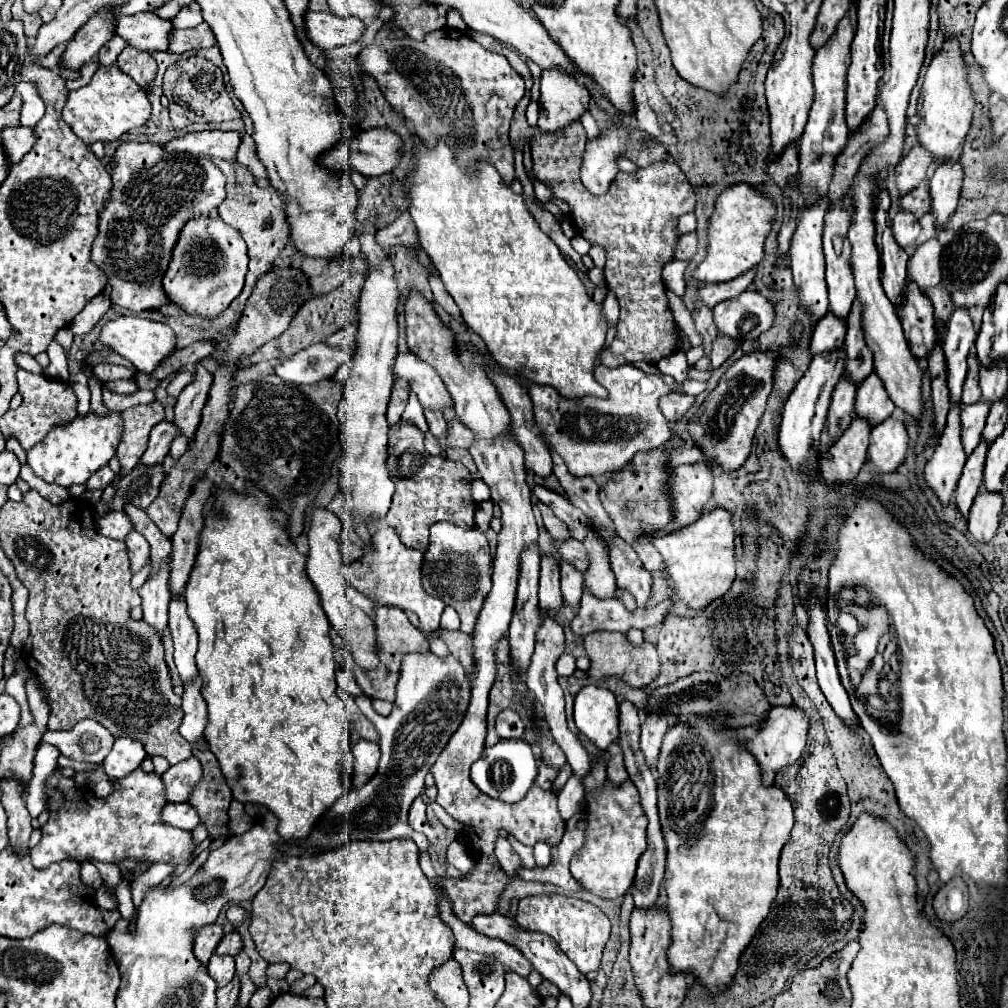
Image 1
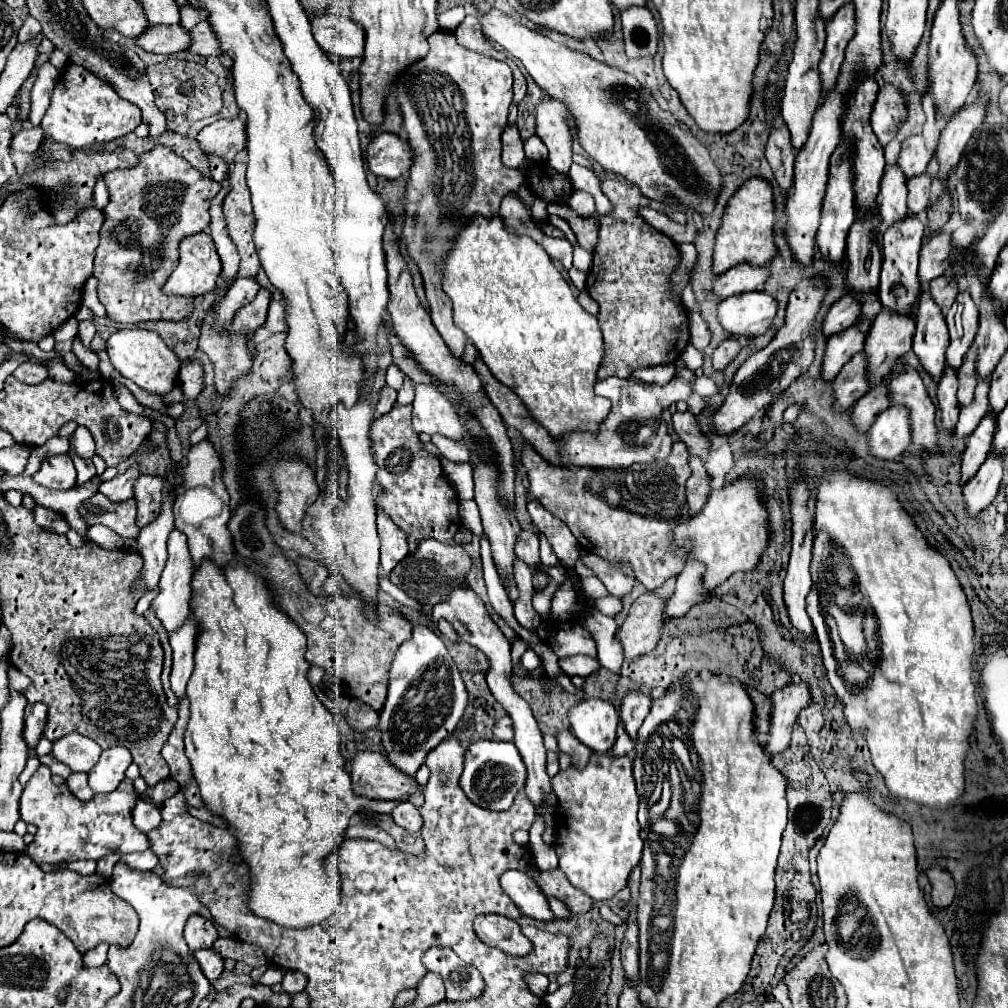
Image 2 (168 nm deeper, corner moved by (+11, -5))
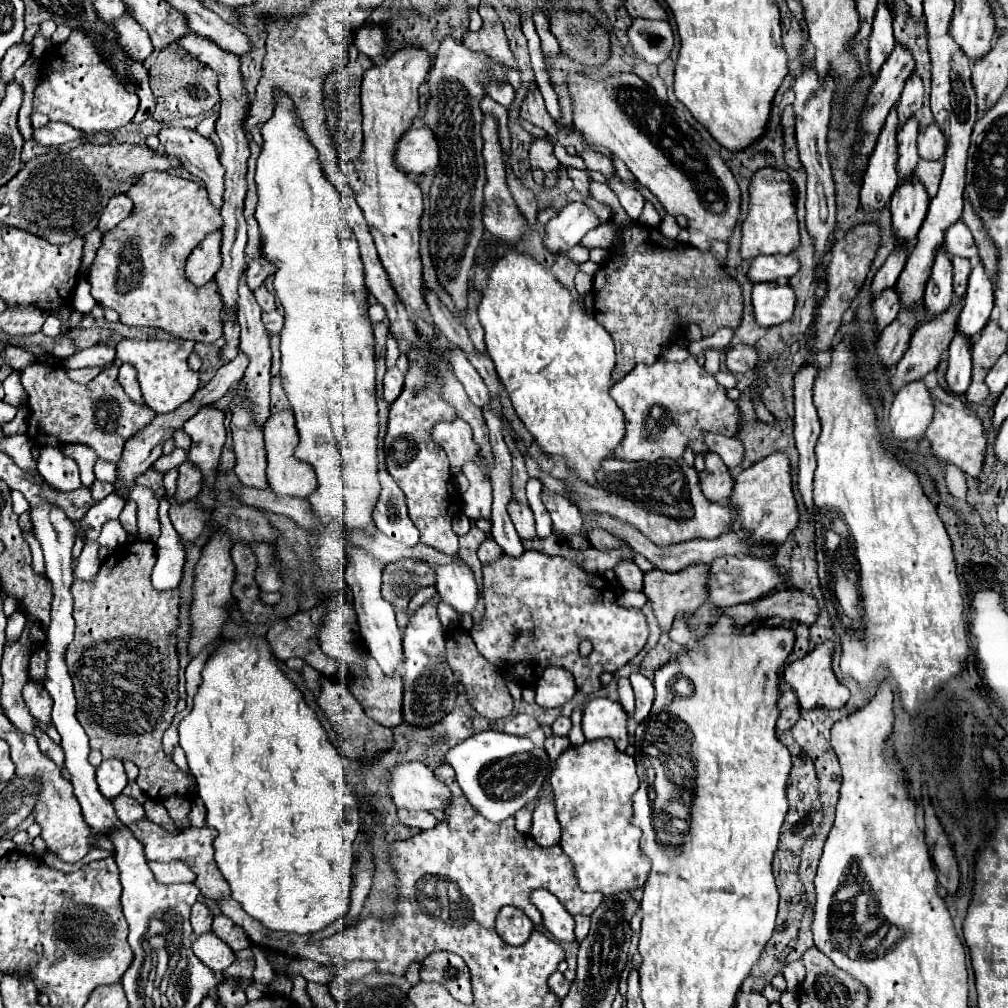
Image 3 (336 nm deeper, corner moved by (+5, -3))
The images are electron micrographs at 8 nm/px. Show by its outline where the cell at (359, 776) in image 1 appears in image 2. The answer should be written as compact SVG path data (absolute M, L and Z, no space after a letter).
M360 751L352 763L352 789L356 795L380 801L408 801L420 791L414 777L390 765L382 753Z

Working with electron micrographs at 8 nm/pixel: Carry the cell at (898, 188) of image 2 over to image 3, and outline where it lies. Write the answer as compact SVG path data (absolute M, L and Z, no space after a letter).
M908 119L902 129L898 131L898 163L896 171L900 181L908 181L916 169L918 163L918 151L916 151L916 135L918 135L918 119Z

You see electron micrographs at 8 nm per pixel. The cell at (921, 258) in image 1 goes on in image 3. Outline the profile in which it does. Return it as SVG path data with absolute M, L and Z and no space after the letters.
M958 221L954 223L948 231L946 231L946 237L944 237L944 251L946 255L952 259L952 257L964 257L964 259L970 259L974 257L978 251L976 251L976 245L974 245L974 239L972 239L972 233L968 231L968 227Z

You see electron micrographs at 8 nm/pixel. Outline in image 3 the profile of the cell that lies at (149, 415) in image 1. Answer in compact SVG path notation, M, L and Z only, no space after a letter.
M32 363L20 373L22 385L28 393L28 439L36 445L62 447L66 443L90 445L100 459L120 463L124 443L144 429L156 413L150 407L136 405L118 383L118 367L104 369L88 385L74 383L62 367L44 367Z

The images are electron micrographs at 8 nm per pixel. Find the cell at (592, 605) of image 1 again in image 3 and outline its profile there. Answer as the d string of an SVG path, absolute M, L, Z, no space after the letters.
M720 557L710 565L708 573L708 599L716 607L730 607L736 603L750 603L760 599L762 595L768 595L780 585L782 577L778 573L778 567L770 565L768 561L754 559L754 557Z

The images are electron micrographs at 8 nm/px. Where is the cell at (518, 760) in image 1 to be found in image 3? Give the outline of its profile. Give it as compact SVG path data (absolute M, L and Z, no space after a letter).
M484 731L468 737L452 747L442 763L454 767L458 785L462 787L470 805L488 821L502 821L512 817L518 809L538 797L544 779L548 777L548 755L528 737L514 737L500 731Z

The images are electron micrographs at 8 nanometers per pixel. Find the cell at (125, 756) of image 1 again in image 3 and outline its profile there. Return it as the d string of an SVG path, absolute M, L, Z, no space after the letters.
M106 759L96 771L96 781L100 787L100 793L108 799L114 799L116 795L122 793L126 787L126 771L124 771L124 761L122 759Z

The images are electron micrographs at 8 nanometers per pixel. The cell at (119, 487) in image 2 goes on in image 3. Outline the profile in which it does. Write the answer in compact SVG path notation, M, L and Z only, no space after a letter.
M110 493L110 495L104 497L102 501L98 501L98 503L84 515L84 519L80 521L80 529L84 529L86 539L98 543L98 535L100 535L100 531L102 531L102 525L104 525L108 519L118 519L118 515L122 513L124 505L126 505L126 499L120 497L118 493Z

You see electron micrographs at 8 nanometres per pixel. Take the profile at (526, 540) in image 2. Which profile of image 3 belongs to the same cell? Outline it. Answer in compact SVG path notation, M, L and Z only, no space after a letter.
M510 501L508 503L508 513L510 519L520 535L522 541L534 541L536 539L536 525L534 525L534 515L532 509L528 505L520 505L518 501Z

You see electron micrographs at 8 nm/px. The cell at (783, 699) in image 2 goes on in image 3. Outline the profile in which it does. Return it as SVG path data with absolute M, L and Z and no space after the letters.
M826 641L818 647L814 647L814 651L808 653L804 659L798 659L798 661L786 665L782 675L784 675L784 681L788 685L792 685L794 693L798 697L798 705L800 705L802 713L810 711L810 709L816 709L816 707L840 709L850 697L848 689L832 673L832 641Z

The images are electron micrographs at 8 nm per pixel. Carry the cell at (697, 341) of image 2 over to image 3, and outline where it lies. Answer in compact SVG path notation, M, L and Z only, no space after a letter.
M706 349L704 357L706 357L704 369L708 373L718 373L718 367L720 367L720 353L718 353L718 349Z

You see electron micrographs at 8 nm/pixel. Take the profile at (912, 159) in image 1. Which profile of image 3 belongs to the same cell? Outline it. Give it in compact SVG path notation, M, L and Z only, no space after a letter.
M928 125L918 133L918 153L924 161L938 161L946 151L946 139L936 125Z

